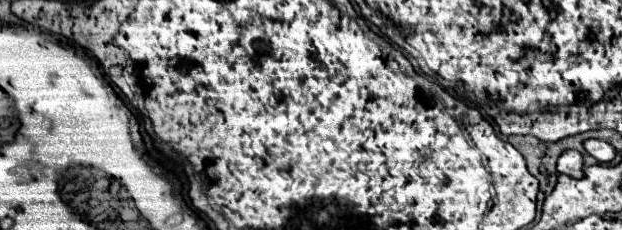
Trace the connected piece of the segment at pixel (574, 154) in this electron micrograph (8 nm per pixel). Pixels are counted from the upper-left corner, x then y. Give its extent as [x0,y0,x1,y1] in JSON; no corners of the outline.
[558,151,584,179]

